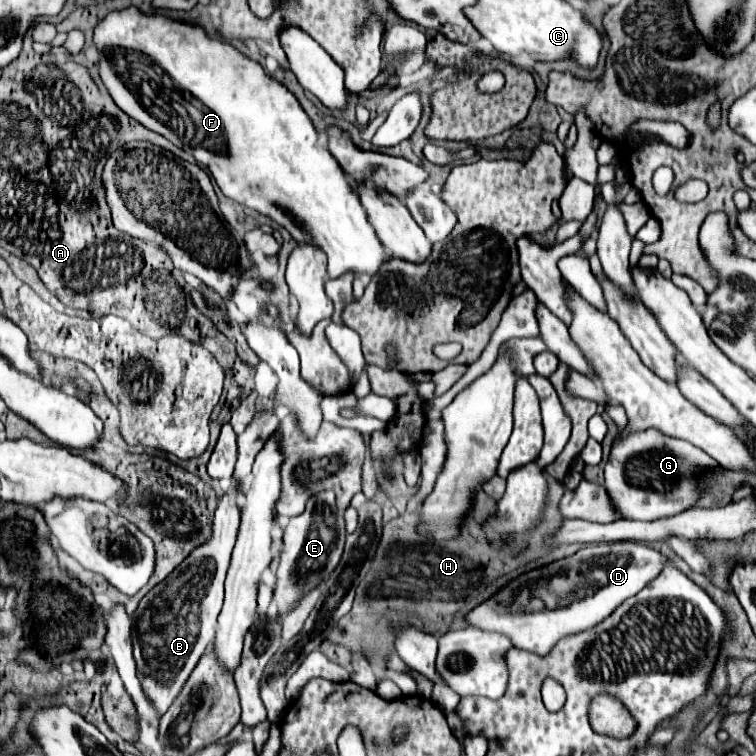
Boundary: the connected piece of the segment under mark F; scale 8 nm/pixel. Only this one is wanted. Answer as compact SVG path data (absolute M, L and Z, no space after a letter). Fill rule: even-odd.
M135 7L109 13L105 21L95 27L95 45L103 53L99 63L101 79L113 101L129 117L191 153L209 169L225 197L271 217L285 227L297 243L319 247L329 259L329 277L345 273L373 277L383 263L393 259L379 241L341 165L329 149L319 143L315 125L297 97L285 85L269 77L259 63L247 59L231 45L207 37L199 25L171 21L161 15L143 15Z

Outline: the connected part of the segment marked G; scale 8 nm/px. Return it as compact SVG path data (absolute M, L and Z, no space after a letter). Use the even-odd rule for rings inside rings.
M619 405L607 407L609 417L617 423L617 437L611 447L609 461L605 465L605 483L615 499L615 509L625 519L655 521L661 517L673 517L677 513L695 507L697 501L707 493L707 485L697 477L711 473L713 477L721 475L723 469L711 457L707 457L699 447L663 435L659 429L641 429L625 433L629 427L627 413Z

